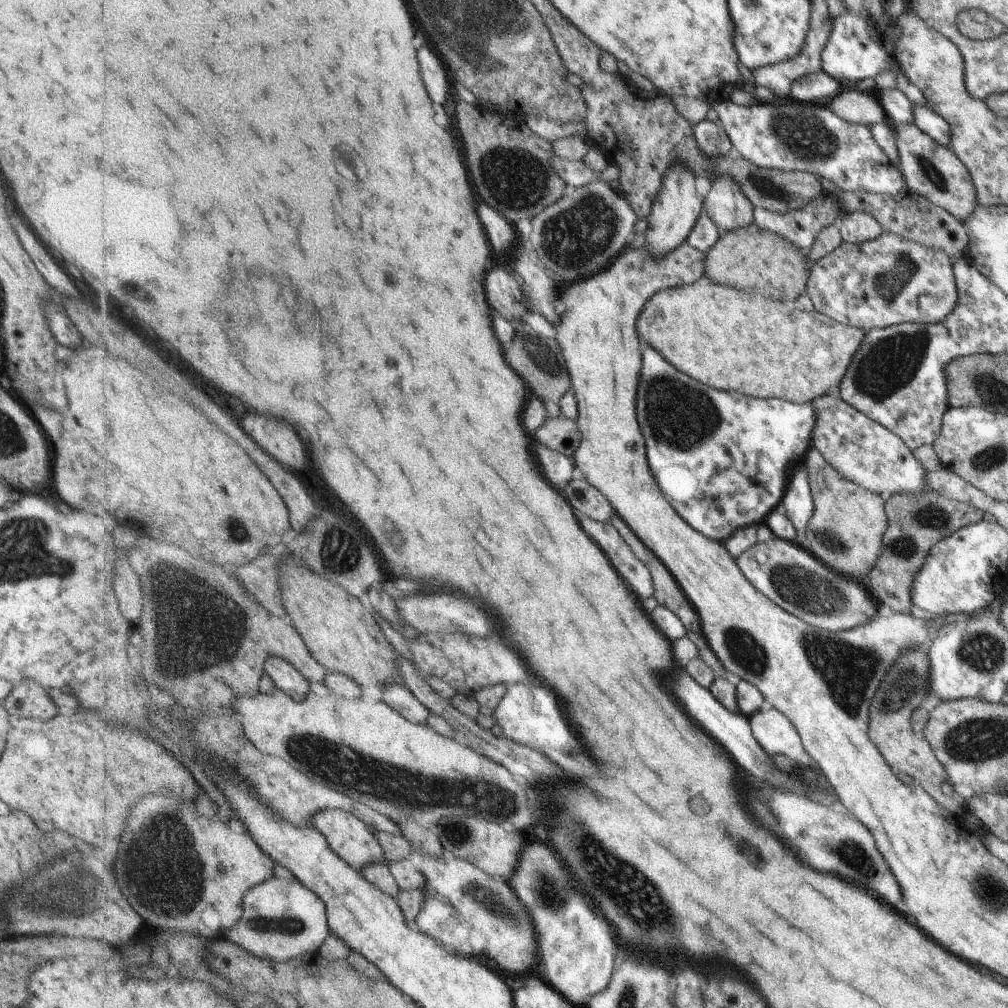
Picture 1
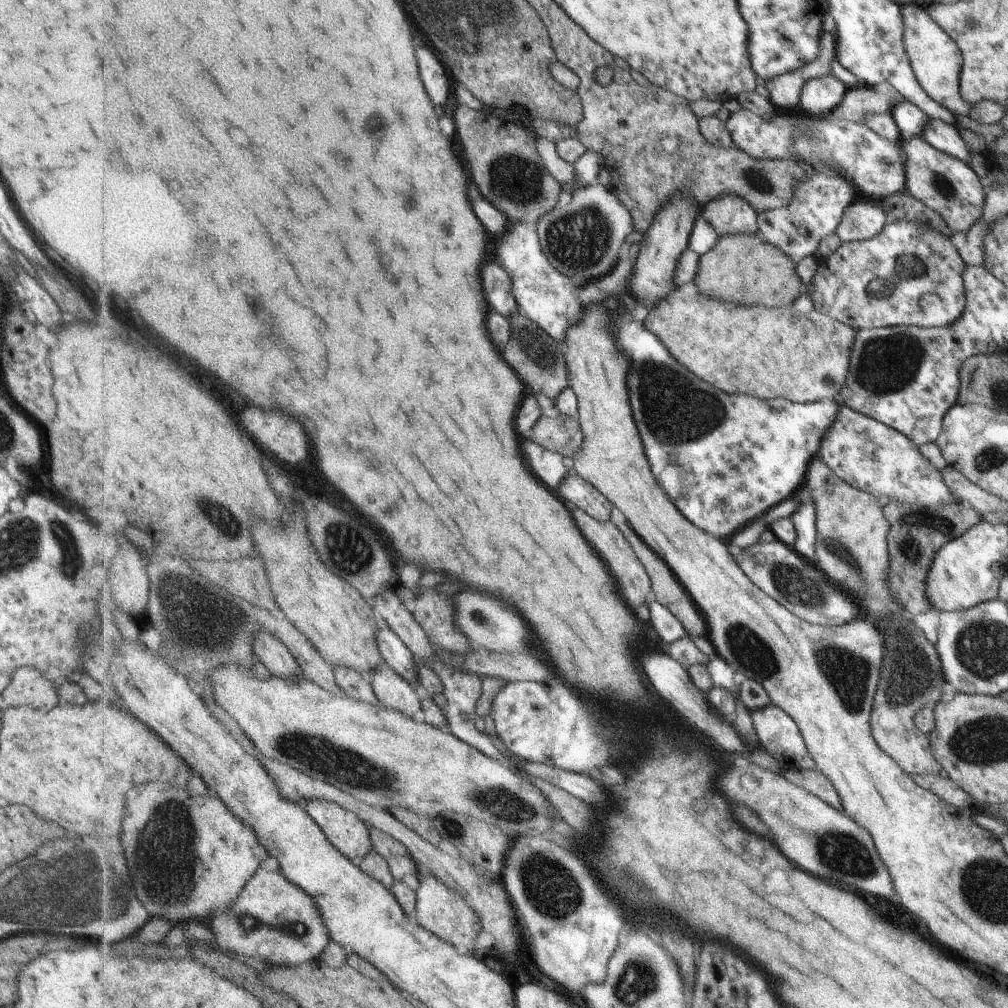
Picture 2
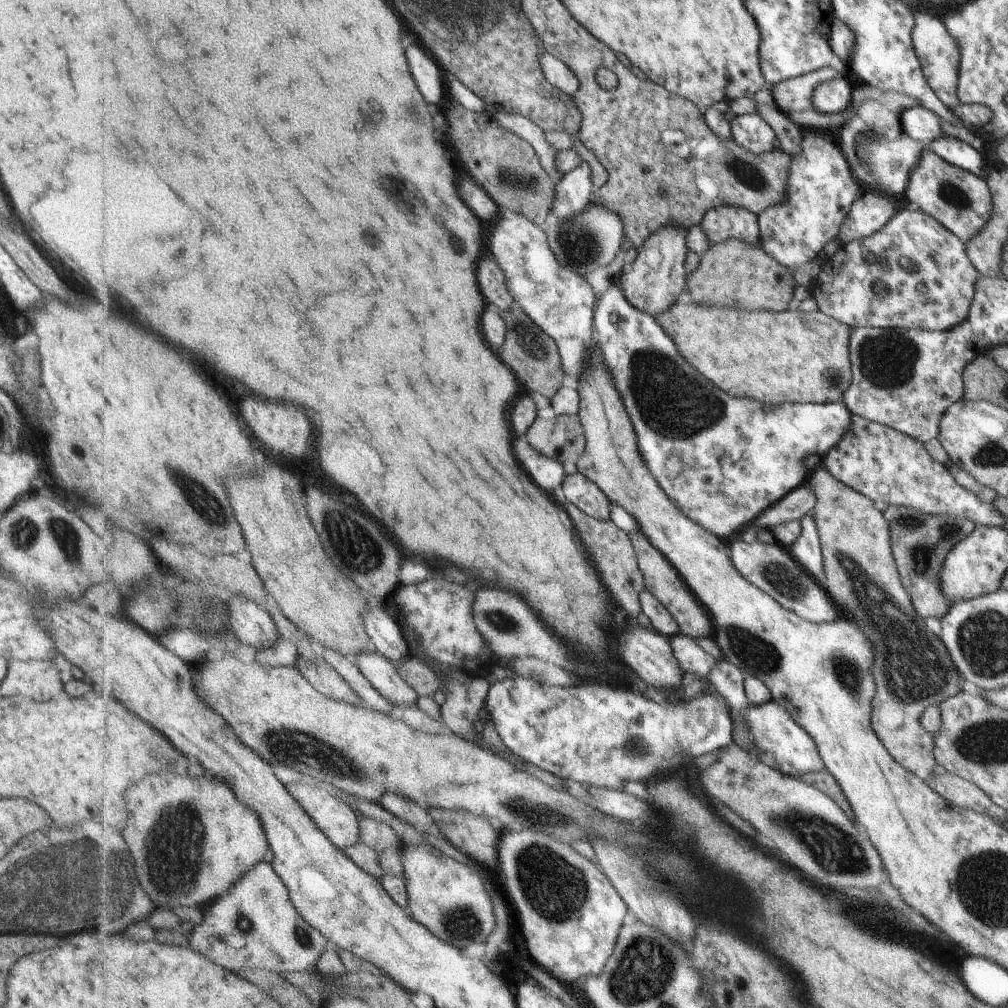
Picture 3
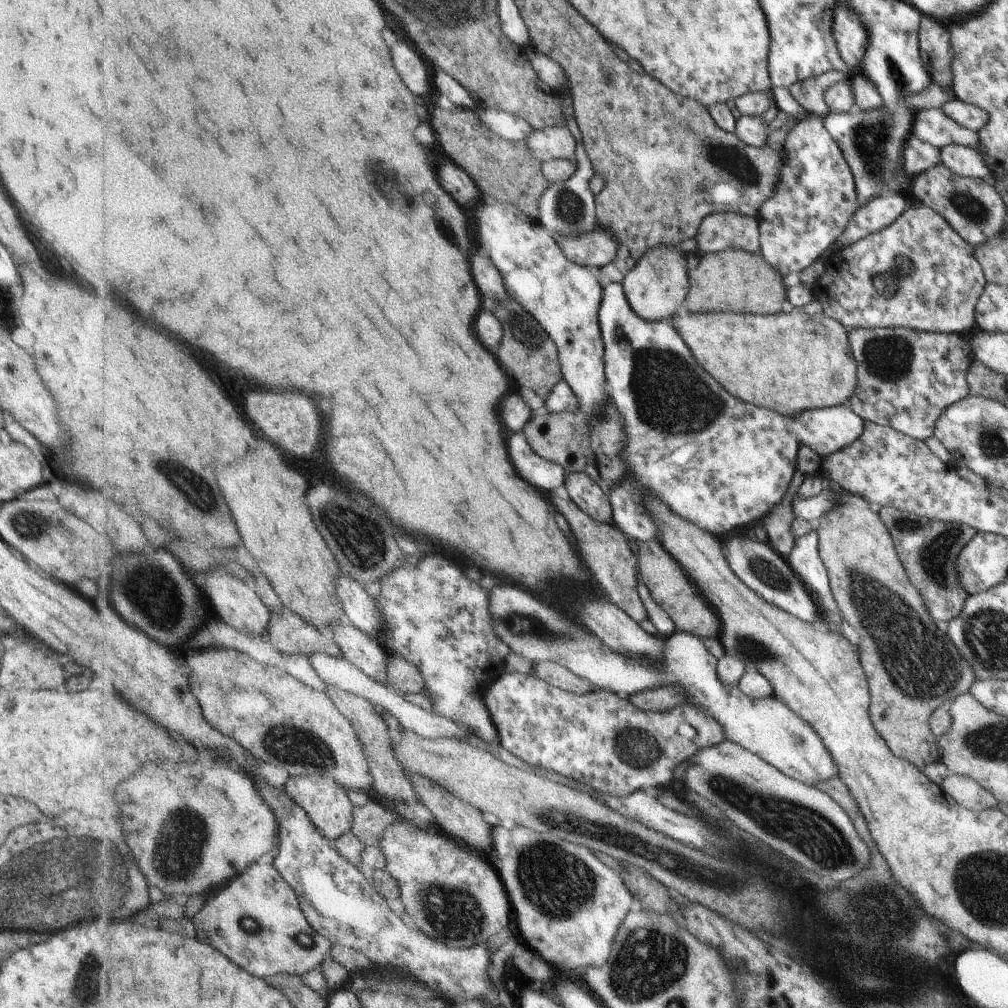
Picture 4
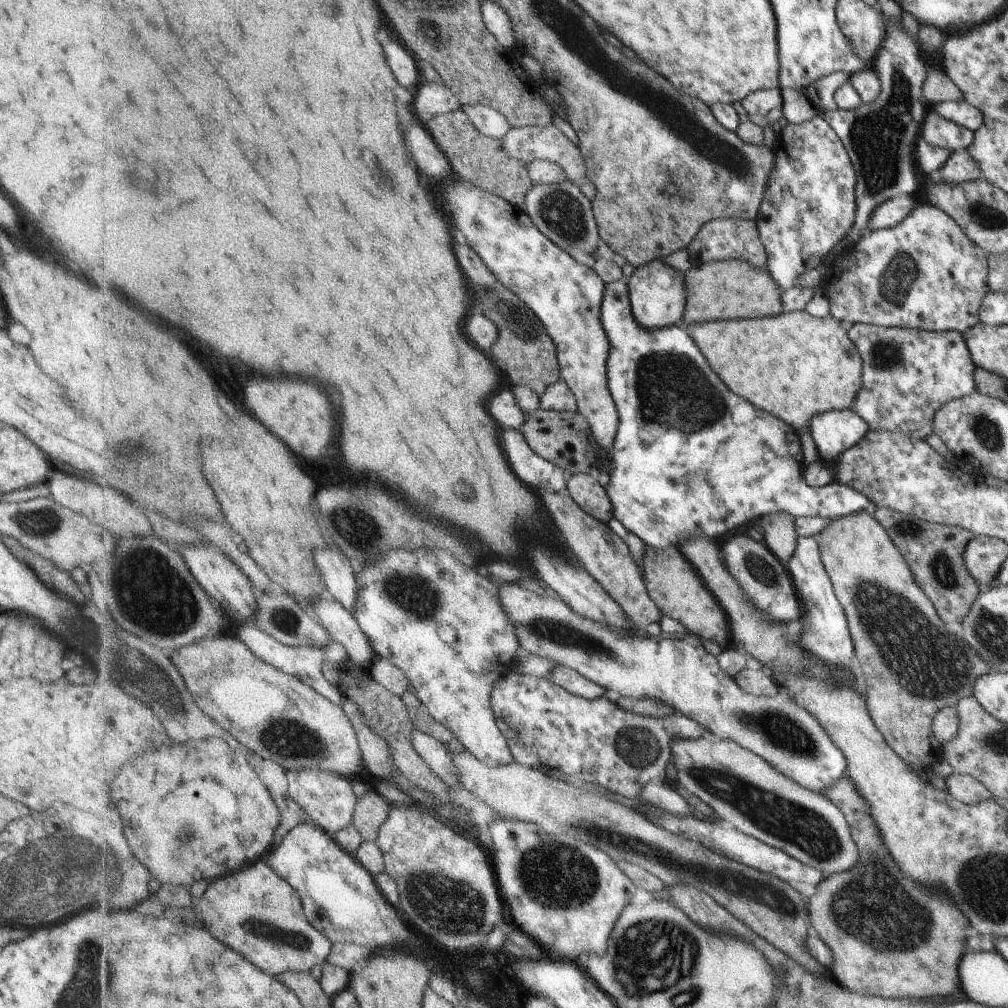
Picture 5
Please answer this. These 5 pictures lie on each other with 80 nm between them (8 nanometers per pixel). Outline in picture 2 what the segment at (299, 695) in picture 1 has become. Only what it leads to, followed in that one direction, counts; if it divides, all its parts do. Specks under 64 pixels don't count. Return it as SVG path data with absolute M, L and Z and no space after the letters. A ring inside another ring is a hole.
M260 629L254 639L254 650L271 674L295 681L303 676L297 659L277 637Z

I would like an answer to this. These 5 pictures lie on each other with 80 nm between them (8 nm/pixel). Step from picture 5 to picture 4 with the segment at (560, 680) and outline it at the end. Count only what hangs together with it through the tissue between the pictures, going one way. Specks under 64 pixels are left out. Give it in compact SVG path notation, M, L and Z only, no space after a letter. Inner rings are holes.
M534 661L532 674L556 687L568 690L577 694L587 694L594 691L595 685L587 679L577 676L569 668L549 661Z

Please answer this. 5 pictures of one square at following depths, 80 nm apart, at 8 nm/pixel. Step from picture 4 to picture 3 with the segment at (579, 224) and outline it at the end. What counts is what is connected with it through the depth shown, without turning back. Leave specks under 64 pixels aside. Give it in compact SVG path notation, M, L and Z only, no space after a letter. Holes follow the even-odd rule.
M583 161L579 168L568 172L559 182L556 182L556 199L550 220L559 218L566 221L586 211L592 201L594 190L591 164Z

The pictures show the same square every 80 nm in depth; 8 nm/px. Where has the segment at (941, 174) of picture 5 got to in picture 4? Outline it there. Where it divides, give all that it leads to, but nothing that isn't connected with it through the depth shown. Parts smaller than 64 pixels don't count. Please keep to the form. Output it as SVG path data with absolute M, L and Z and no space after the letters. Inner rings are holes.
M950 144L941 147L938 151L943 166L953 174L989 180L991 172L984 158L974 148Z

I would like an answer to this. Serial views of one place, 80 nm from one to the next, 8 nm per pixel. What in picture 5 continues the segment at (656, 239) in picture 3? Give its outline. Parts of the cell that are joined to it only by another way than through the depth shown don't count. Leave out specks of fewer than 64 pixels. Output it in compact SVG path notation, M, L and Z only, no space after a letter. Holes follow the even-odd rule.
M655 259L635 268L627 281L633 313L644 329L658 329L683 322L688 288L685 274L679 269L661 259Z

